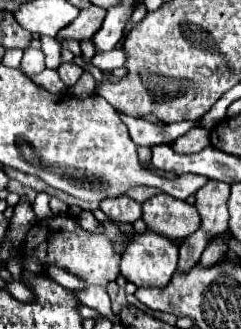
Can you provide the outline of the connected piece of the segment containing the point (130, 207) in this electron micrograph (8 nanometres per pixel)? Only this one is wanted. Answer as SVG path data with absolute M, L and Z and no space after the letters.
M107 197L101 201L99 209L113 221L119 223L133 223L141 217L141 205L137 201L133 201L131 197Z

